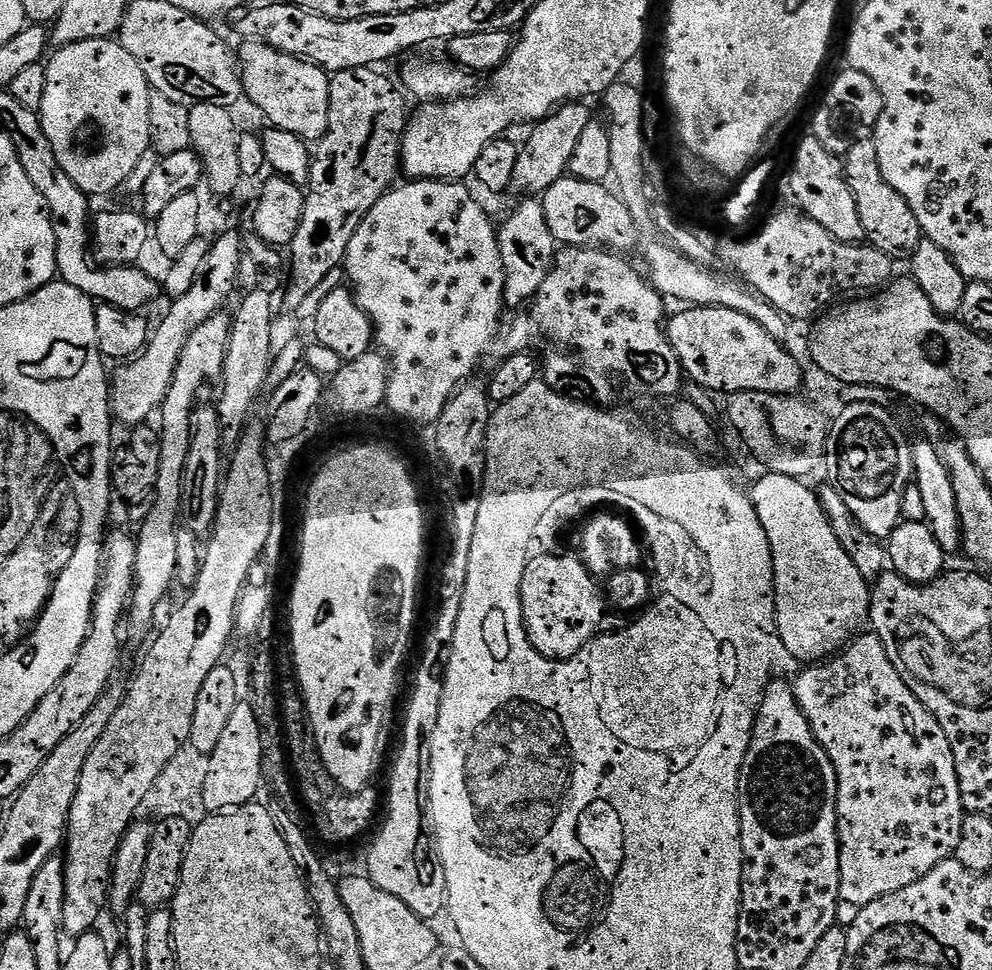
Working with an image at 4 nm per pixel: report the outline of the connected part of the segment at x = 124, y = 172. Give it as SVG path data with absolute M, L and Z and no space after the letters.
M115 39L110 40L91 40L90 42L78 42L77 44L65 44L55 49L57 52L51 53L50 59L47 61L46 67L46 98L42 100L42 106L38 113L42 122L42 130L46 134L46 138L50 138L50 146L54 150L54 154L58 158L59 165L62 166L64 173L72 179L74 186L78 186L78 190L82 190L90 198L96 196L104 196L107 192L112 192L115 188L120 188L132 175L136 172L136 167L144 160L144 155L150 152L152 148L150 134L150 98L151 91L146 74L142 70L142 66L138 66L138 62L124 49Z

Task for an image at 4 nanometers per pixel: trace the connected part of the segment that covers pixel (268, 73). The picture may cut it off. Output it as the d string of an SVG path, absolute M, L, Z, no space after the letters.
M244 42L241 43L241 48L238 48L238 59L240 61L240 75L244 78L244 90L247 99L252 99L252 104L257 108L258 111L264 112L264 116L269 125L274 128L280 128L283 131L290 131L294 135L298 135L307 142L319 142L323 140L324 135L328 132L328 123L330 122L330 76L329 73L325 72L323 68L319 68L317 64L311 64L309 60L305 60L299 56L291 56L285 52L279 52L278 49L270 47L268 44L258 44L255 42Z

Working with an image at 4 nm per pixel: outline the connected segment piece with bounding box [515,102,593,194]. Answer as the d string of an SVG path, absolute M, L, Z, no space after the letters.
M584 102L562 104L531 129L532 137L528 145L523 145L516 167L515 183L518 188L520 184L524 194L542 194L554 186L554 182L569 175L574 154L580 149L584 135L593 127L592 112L588 106Z

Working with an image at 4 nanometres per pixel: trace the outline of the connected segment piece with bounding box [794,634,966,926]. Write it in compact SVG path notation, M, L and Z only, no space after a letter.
M857 635L852 643L839 654L817 663L815 666L805 667L803 669L805 672L797 680L794 680L796 700L799 701L800 708L811 722L816 737L836 767L838 814L840 815L840 911L838 920L844 926L852 925L860 911L866 906L870 906L870 902L894 894L898 890L906 890L906 886L914 886L914 882L926 878L926 874L930 874L930 870L934 870L934 866L938 866L944 860L953 859L958 842L962 838L962 826L966 815L958 782L958 770L952 753L952 743L948 740L948 735L932 717L928 707L912 692L911 683L902 675L901 669L886 650L886 646L880 641L879 636L864 635Z

